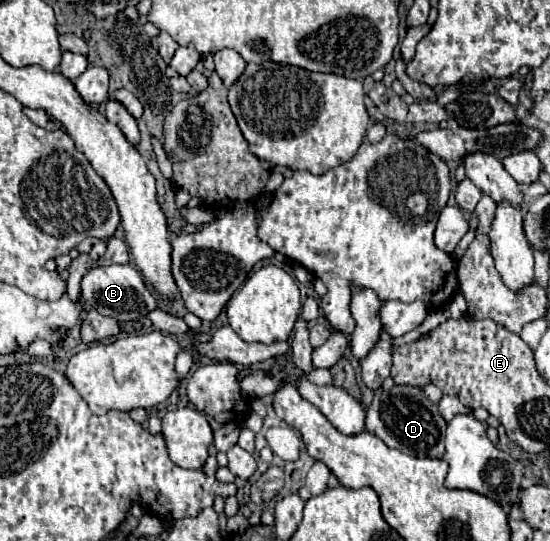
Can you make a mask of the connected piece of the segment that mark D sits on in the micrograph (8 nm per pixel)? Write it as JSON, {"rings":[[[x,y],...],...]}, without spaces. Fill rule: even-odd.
{"rings":[[[394,385],[390,391],[376,389],[374,401],[366,411],[366,431],[380,437],[388,447],[400,449],[402,453],[414,457],[436,457],[444,455],[446,439],[446,421],[438,411],[438,405],[432,403],[422,387],[414,385]]]}

